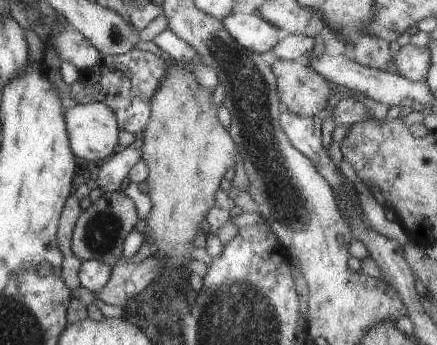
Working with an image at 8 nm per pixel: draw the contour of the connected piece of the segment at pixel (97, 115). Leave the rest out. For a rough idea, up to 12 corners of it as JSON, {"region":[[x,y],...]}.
{"region":[[102,102],[65,110],[70,149],[86,161],[114,154],[120,129]]}

